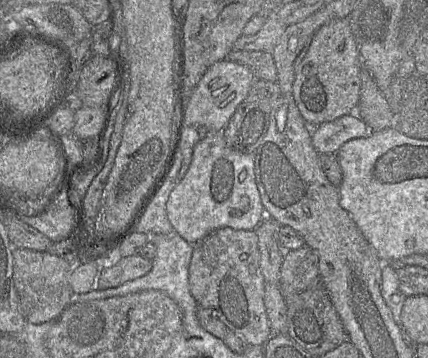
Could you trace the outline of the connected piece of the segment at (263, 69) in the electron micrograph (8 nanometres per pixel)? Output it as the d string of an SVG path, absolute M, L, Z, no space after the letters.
M231 50L225 60L247 67L255 79L261 79L271 83L277 82L277 69L271 53Z

